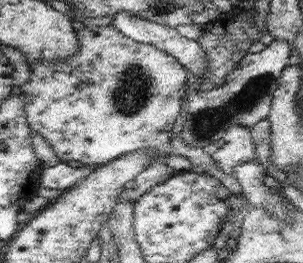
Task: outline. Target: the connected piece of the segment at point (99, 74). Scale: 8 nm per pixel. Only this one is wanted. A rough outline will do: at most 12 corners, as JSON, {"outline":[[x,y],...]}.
{"outline":[[113,24],[36,61],[29,128],[63,163],[171,155],[186,67]]}

